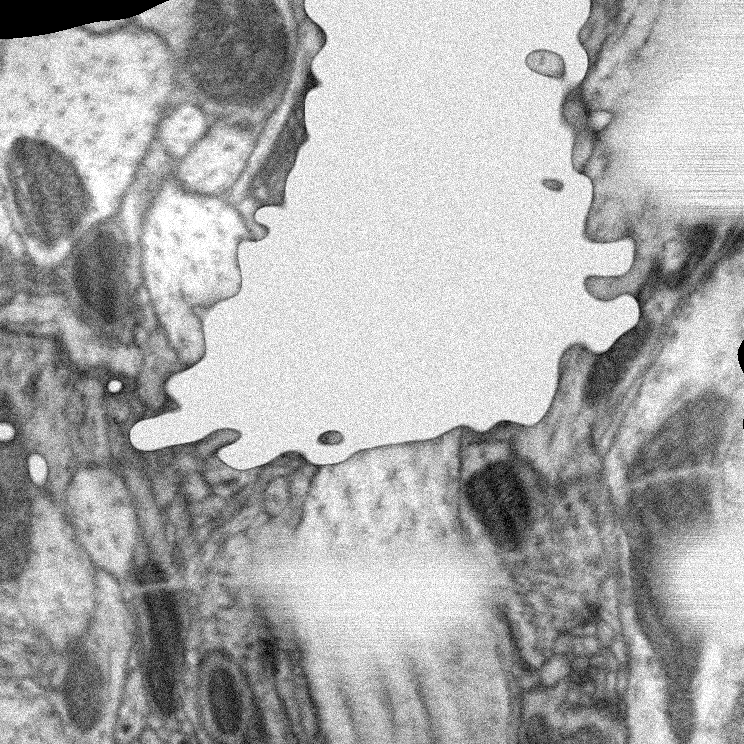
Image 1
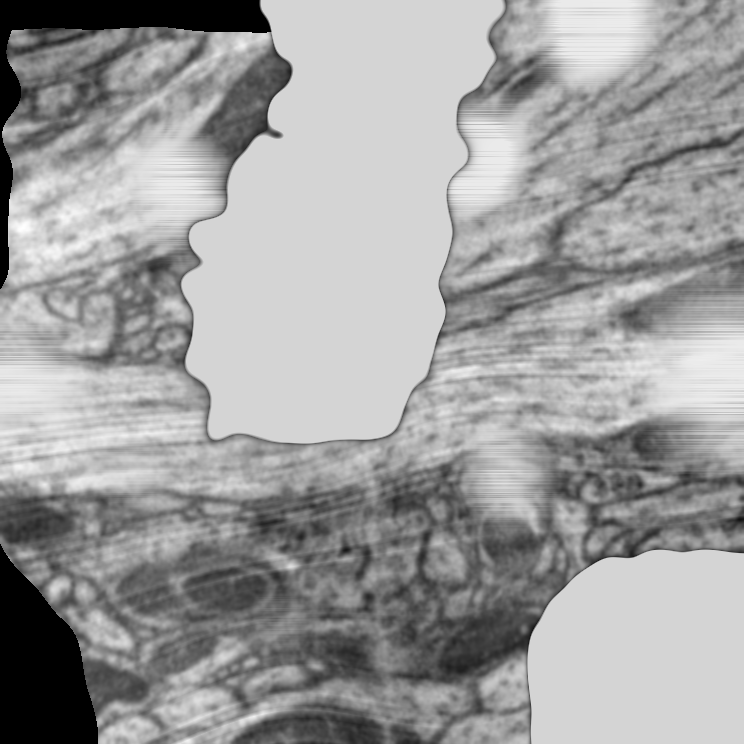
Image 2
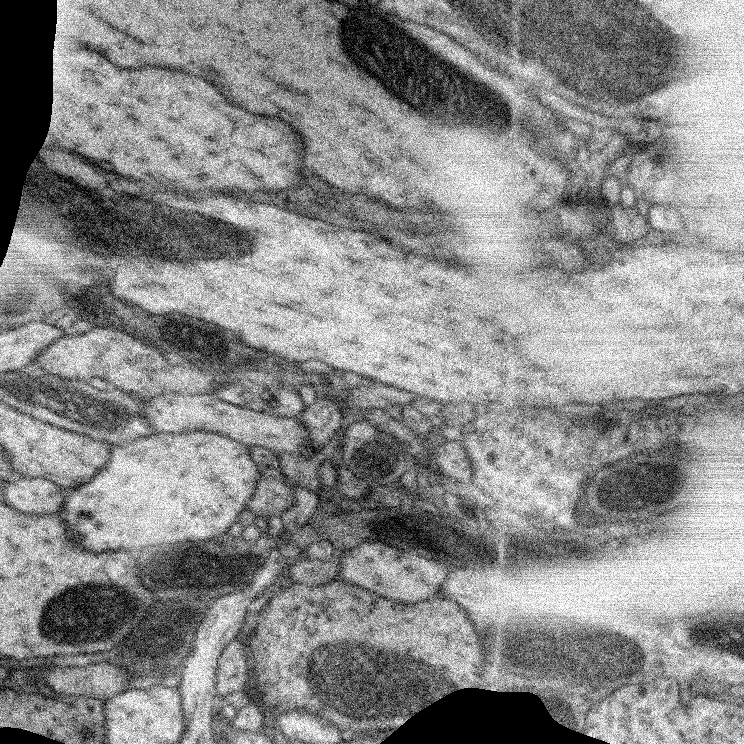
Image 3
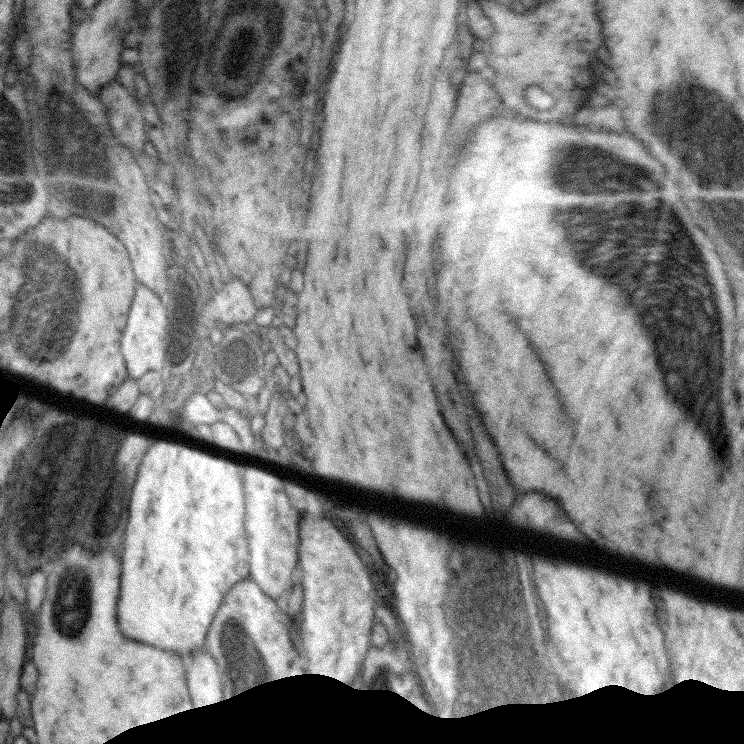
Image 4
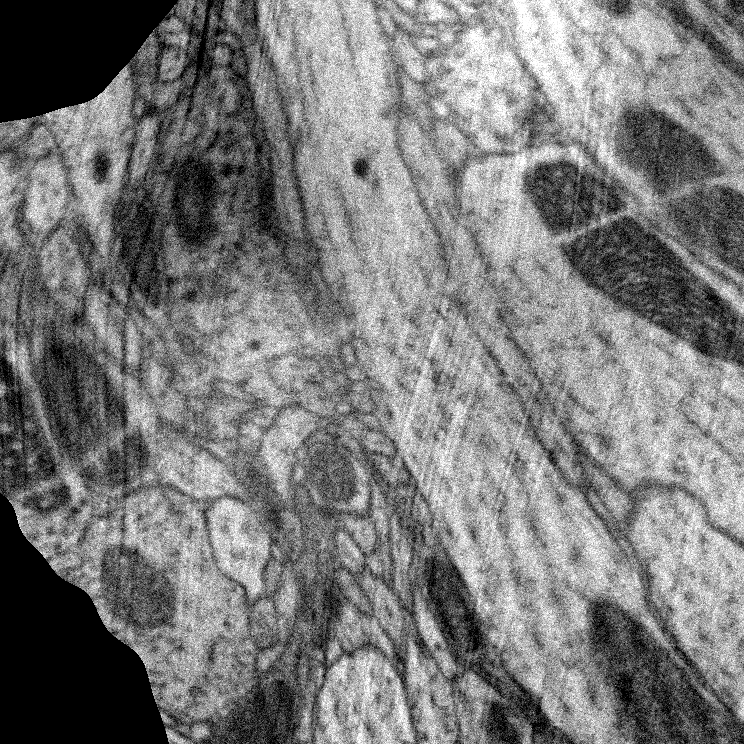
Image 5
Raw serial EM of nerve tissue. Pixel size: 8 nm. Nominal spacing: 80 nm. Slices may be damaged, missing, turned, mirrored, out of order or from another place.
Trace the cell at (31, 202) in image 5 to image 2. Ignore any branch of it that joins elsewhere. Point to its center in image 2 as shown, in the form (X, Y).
(130, 732)

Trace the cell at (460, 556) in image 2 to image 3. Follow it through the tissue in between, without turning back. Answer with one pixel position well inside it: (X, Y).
(450, 459)

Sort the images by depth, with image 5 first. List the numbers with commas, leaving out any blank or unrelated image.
5, 4, 2, 3, 1

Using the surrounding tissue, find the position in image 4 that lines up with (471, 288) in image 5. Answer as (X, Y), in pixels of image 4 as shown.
(419, 234)

